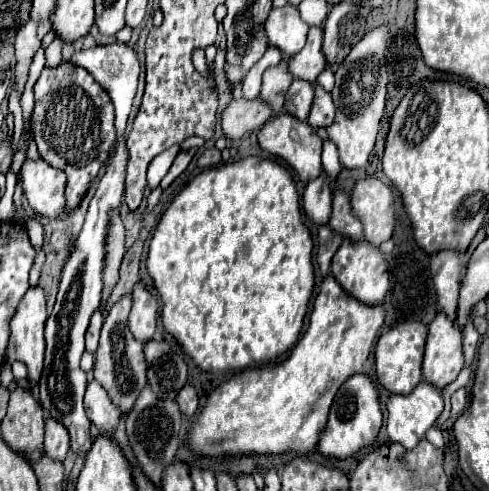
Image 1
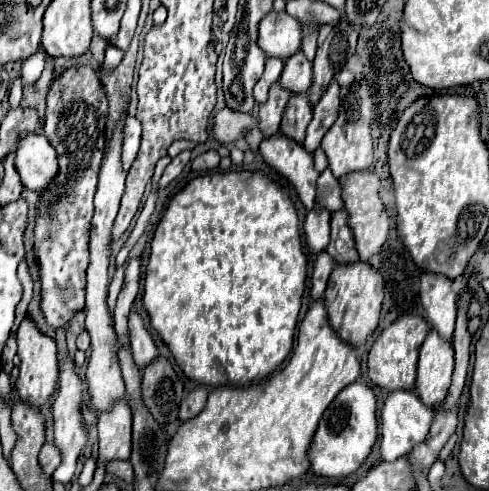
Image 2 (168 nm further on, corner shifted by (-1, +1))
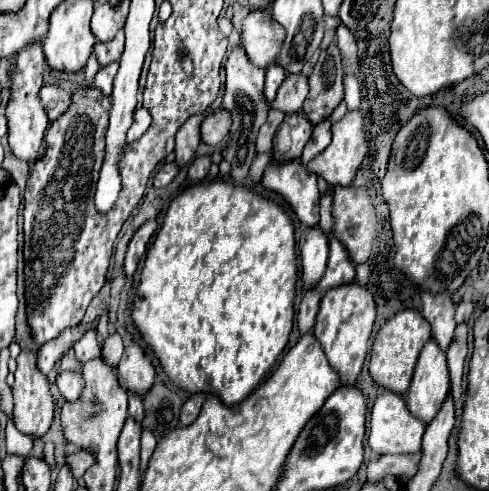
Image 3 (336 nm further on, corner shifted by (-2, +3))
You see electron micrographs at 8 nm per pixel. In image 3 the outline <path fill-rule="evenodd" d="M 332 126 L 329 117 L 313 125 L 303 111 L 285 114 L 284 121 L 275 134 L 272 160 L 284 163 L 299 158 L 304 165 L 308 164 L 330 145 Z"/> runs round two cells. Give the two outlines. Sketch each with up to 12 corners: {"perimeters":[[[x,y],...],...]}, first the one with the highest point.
{"perimeters":[[[304,112],[285,114],[272,160],[301,157],[313,124]],[[331,118],[313,125],[300,160],[308,164],[332,139]]]}

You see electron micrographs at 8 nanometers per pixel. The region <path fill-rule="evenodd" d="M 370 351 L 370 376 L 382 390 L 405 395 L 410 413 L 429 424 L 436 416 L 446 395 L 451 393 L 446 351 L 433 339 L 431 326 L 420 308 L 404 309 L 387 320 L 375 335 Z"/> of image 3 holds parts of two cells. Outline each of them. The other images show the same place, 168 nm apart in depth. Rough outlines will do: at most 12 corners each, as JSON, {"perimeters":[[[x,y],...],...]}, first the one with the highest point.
{"perimeters":[[[420,308],[387,320],[370,351],[369,375],[407,394],[432,337]],[[430,337],[418,357],[406,405],[427,425],[451,381],[446,351]]]}

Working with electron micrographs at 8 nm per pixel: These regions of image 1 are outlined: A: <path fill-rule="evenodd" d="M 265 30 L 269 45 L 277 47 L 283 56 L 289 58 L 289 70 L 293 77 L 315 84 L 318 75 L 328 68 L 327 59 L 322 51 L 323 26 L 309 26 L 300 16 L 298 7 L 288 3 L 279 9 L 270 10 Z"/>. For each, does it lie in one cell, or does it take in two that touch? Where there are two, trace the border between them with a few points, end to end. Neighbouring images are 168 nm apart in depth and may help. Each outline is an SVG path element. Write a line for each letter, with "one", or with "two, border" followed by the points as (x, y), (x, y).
A: two, border (309, 26), (302, 48), (288, 57)

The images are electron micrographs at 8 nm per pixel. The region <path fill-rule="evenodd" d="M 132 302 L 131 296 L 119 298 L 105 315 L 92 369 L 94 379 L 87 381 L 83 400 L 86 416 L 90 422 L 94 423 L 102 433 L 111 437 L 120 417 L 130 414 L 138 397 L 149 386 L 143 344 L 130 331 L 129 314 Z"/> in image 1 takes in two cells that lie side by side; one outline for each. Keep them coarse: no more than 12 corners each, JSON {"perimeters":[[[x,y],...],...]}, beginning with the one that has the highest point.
{"perimeters":[[[131,296],[105,315],[92,369],[130,414],[149,386],[143,344],[130,331]],[[97,380],[83,405],[90,422],[112,437],[122,414]]]}

